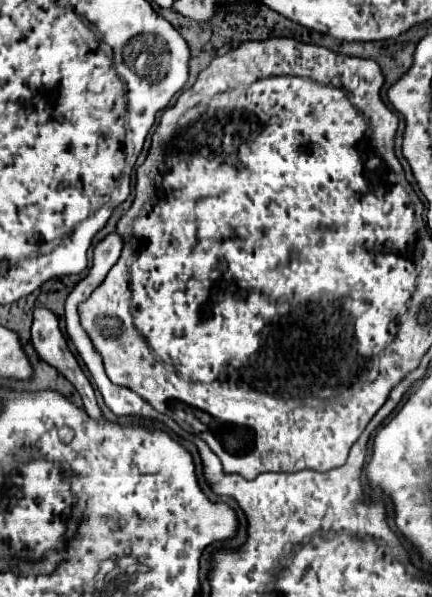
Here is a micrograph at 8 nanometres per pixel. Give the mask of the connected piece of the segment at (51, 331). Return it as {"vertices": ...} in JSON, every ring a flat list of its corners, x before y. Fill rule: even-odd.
{"vertices":[[35,309,33,327,31,327,31,341,35,351,53,367,57,367,79,391,85,411,89,417,101,419,101,409,95,401,95,391,85,377,83,369,79,367,75,355,67,347,67,339,61,333,57,317,49,309]]}

